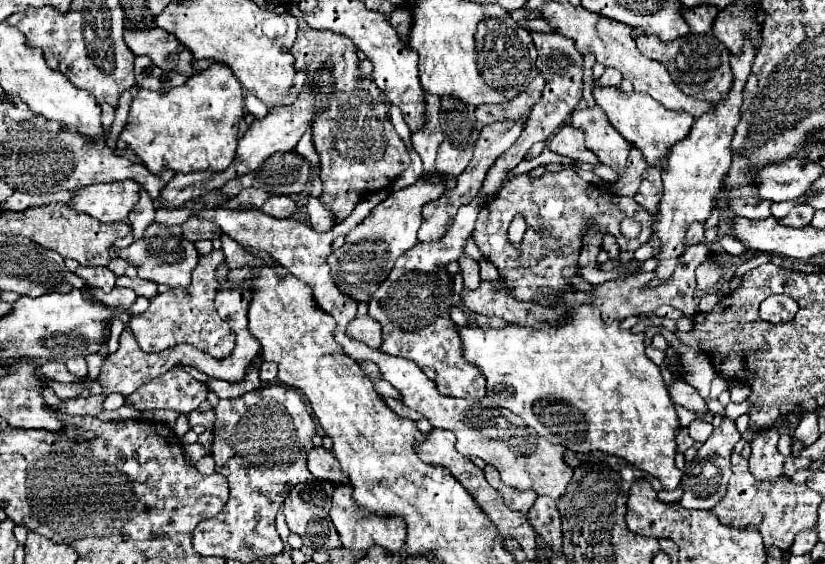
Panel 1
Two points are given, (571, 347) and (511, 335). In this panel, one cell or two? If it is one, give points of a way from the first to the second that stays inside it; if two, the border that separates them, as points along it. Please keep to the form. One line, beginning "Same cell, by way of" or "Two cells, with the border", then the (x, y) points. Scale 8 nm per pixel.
Same cell, by way of (565, 352), (536, 357)

